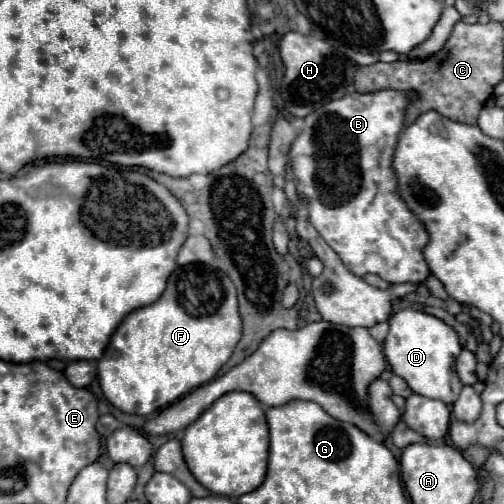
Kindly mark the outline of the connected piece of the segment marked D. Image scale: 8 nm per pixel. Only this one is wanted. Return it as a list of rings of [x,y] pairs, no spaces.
[[[403,308],[389,318],[389,334],[383,342],[385,358],[391,364],[391,370],[401,376],[415,394],[453,404],[463,388],[459,378],[455,378],[455,354],[461,350],[459,334],[431,314]]]

